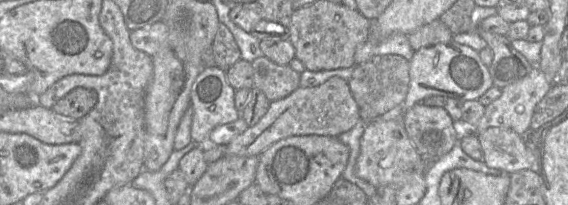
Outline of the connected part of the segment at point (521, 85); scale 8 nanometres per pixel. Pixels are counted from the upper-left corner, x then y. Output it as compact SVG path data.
M533 67L525 77L502 88L501 96L485 107L484 115L472 132L478 134L489 127L498 127L523 134L530 128L536 104L551 86L544 73Z

